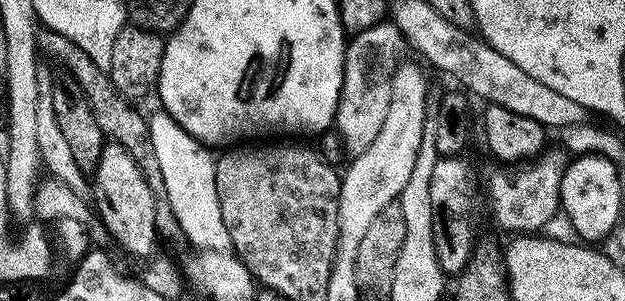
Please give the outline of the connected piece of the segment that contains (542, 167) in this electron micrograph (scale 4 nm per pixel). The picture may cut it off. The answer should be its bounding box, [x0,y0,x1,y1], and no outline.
[485,146,571,234]

